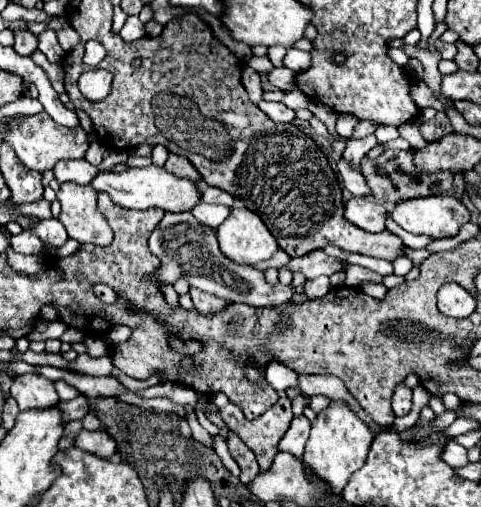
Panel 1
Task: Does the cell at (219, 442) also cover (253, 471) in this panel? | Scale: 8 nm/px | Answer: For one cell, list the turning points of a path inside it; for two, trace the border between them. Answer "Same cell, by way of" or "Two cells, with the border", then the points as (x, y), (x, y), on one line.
Two cells, with the border (227, 441), (231, 457), (233, 457), (233, 459), (237, 461), (239, 467), (241, 468), (241, 476), (237, 480)

